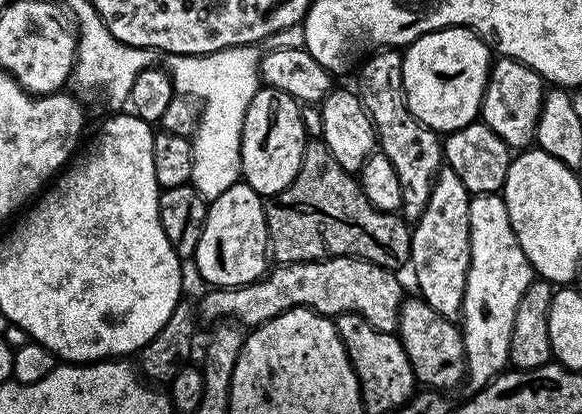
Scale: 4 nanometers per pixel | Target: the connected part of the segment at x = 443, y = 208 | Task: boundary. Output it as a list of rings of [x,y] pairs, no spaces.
[[[447,167],[437,172],[431,187],[431,197],[423,215],[412,226],[409,265],[417,280],[419,297],[439,315],[450,319],[461,316],[463,291],[469,270],[469,198],[467,187],[459,180],[459,175]]]

